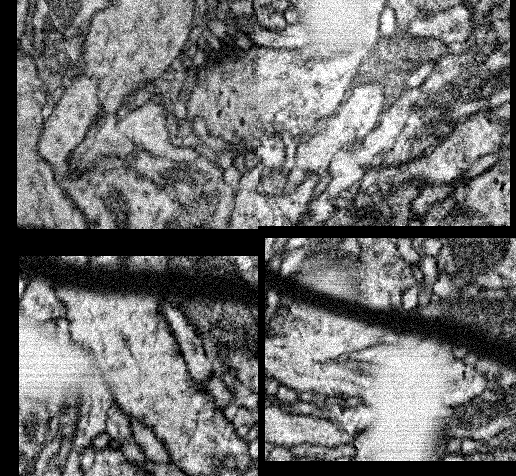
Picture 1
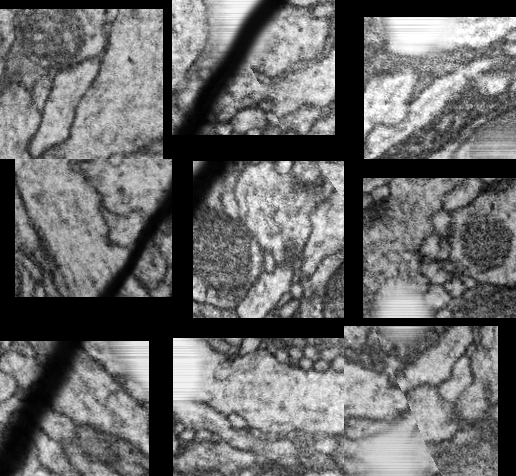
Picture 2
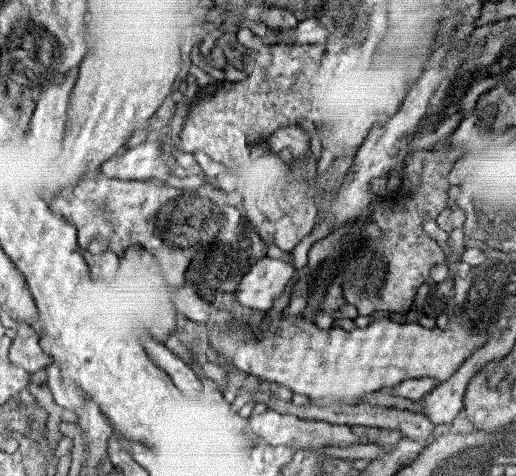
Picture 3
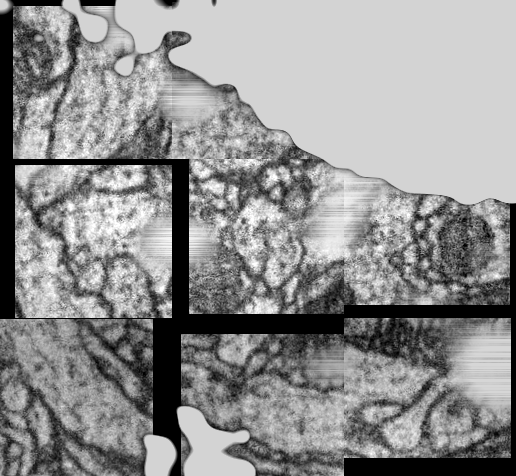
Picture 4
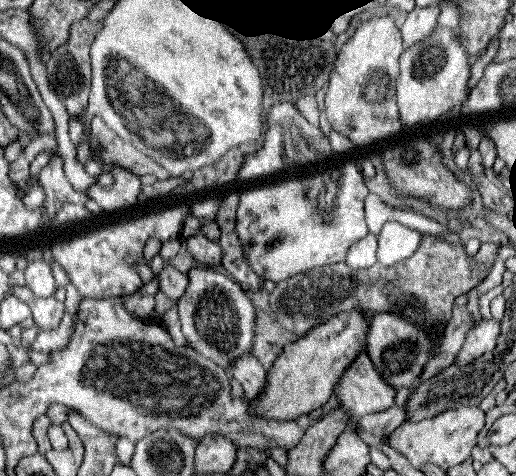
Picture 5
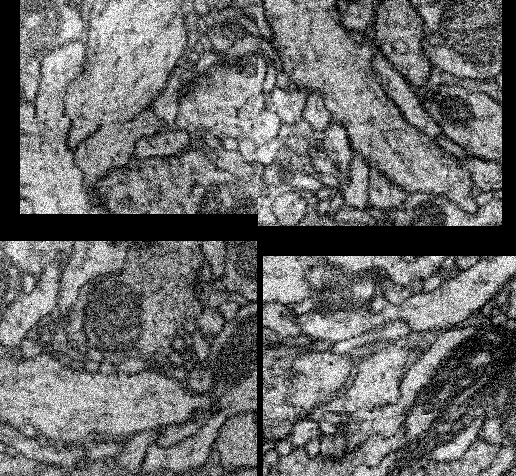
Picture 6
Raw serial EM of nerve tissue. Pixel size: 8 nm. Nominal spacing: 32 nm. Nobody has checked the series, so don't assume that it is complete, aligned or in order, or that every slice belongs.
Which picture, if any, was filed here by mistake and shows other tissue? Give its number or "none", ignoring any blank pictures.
5

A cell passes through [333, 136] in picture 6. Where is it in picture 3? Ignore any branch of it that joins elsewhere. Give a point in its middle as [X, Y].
[96, 430]

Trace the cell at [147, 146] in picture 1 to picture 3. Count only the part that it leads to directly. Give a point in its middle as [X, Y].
[146, 163]

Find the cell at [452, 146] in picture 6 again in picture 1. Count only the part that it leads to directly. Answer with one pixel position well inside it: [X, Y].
[216, 385]

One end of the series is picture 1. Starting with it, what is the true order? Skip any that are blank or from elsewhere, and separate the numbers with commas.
1, 3, 4, 2, 6

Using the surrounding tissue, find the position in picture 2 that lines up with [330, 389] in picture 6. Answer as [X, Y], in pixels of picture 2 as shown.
[302, 54]

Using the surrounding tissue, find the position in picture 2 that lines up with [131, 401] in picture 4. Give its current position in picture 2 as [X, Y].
[113, 382]

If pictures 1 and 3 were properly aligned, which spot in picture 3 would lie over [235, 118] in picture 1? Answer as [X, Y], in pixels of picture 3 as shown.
[233, 146]

